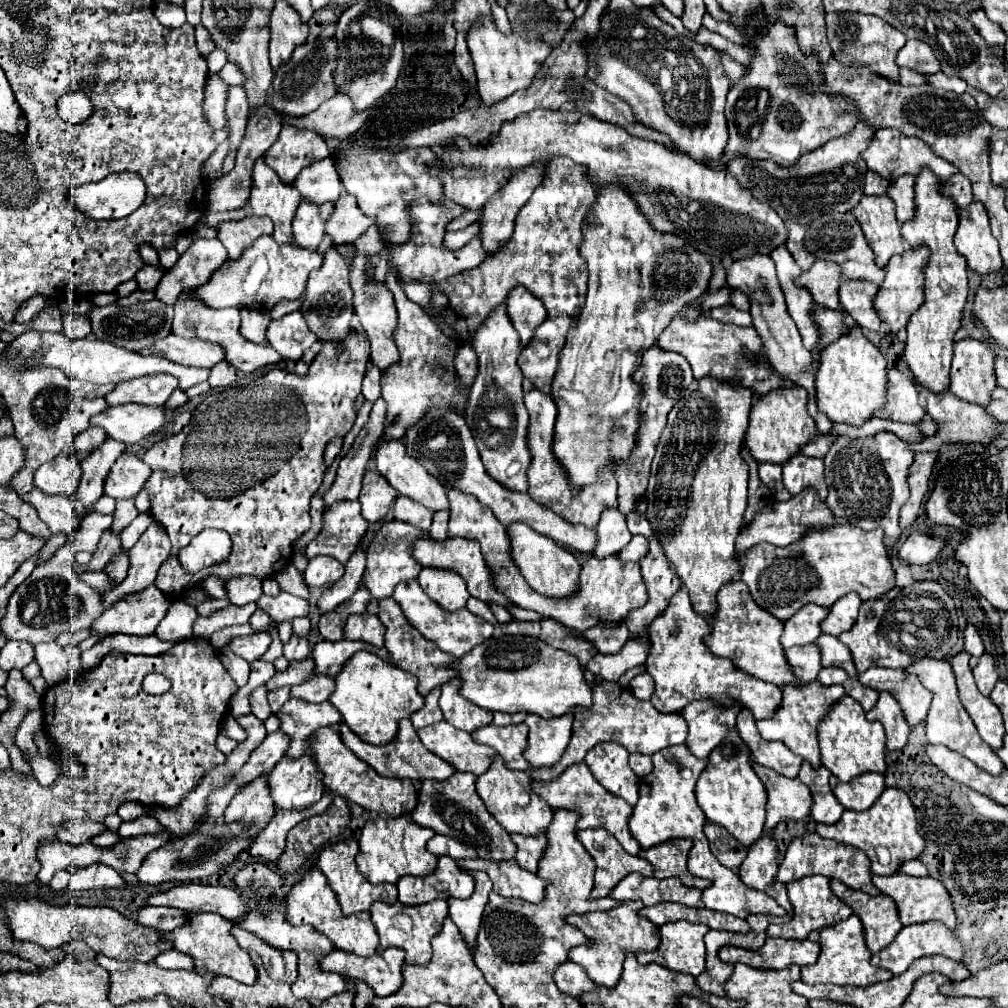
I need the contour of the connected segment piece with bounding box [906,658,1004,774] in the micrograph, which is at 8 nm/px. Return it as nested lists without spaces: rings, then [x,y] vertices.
[[[922,658],[922,660],[912,662],[906,668],[906,674],[916,674],[920,678],[920,682],[930,692],[934,692],[932,716],[926,718],[926,738],[928,738],[928,742],[930,744],[944,744],[946,748],[950,748],[950,750],[966,756],[968,760],[972,760],[978,768],[984,768],[990,774],[1000,774],[1000,770],[1004,770],[1004,764],[992,752],[992,748],[980,738],[980,734],[976,734],[976,726],[972,726],[972,720],[968,718],[968,714],[964,714],[964,708],[960,706],[960,698],[956,694],[954,674],[952,674],[952,668],[948,666],[948,660]]]

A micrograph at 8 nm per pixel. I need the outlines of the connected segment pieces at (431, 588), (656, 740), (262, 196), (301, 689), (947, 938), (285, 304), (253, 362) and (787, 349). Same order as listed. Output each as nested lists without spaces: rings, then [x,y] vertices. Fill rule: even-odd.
[[[424,568],[418,576],[418,584],[434,602],[438,602],[444,610],[450,612],[464,608],[470,598],[464,580],[452,570]]]
[[[584,670],[584,680],[588,682],[592,690],[592,706],[576,706],[574,710],[574,728],[572,728],[572,740],[562,754],[562,758],[554,766],[544,768],[530,768],[532,778],[540,780],[552,780],[560,772],[564,772],[568,766],[582,762],[586,752],[594,748],[600,742],[618,742],[622,744],[630,754],[654,754],[666,746],[672,744],[684,744],[684,738],[688,734],[688,726],[680,714],[660,714],[650,700],[638,700],[628,688],[622,688],[616,682],[596,680],[596,676],[590,670]]]
[[[260,158],[252,174],[250,208],[256,216],[268,216],[274,222],[274,240],[278,244],[294,240],[292,220],[300,202],[300,194],[296,194],[292,186],[282,184],[280,178],[276,178],[276,172]]]
[[[310,678],[310,682],[292,686],[290,696],[304,702],[320,704],[332,694],[332,690],[334,690],[334,678]]]
[[[926,922],[926,924],[904,926],[904,928],[896,934],[896,938],[894,938],[894,942],[892,942],[890,946],[886,946],[884,950],[872,954],[870,962],[872,962],[874,966],[880,966],[880,968],[892,972],[894,976],[898,976],[898,974],[902,974],[902,972],[912,964],[912,960],[918,960],[918,958],[922,958],[922,956],[932,956],[932,954],[940,954],[940,956],[946,956],[946,958],[952,958],[952,960],[958,960],[958,962],[962,960],[962,954],[964,954],[962,944],[956,940],[956,936],[954,936],[948,928],[944,928],[940,922]]]
[[[298,298],[298,300],[282,300],[282,302],[278,302],[272,310],[270,310],[270,316],[276,320],[276,318],[282,318],[284,314],[288,314],[288,312],[294,312],[294,310],[298,310],[300,308],[300,302],[302,302],[302,298]]]
[[[186,288],[182,290],[182,294],[178,296],[178,302],[174,304],[174,322],[172,322],[172,334],[178,334],[182,338],[198,338],[198,340],[206,340],[206,342],[214,342],[220,344],[224,348],[226,360],[242,372],[254,372],[258,368],[266,368],[266,366],[274,366],[280,362],[280,354],[276,354],[276,350],[272,350],[270,346],[258,346],[248,342],[242,334],[240,334],[240,312],[238,310],[216,310],[216,308],[208,308],[198,296],[194,288]]]
[[[756,254],[752,258],[736,260],[736,264],[732,264],[728,268],[728,278],[726,280],[728,280],[728,286],[742,290],[750,298],[752,326],[756,328],[758,336],[762,338],[764,354],[766,354],[770,366],[778,374],[782,374],[784,380],[794,382],[794,384],[798,384],[798,386],[802,386],[802,388],[808,390],[808,412],[814,418],[818,432],[820,434],[828,434],[830,428],[832,428],[832,422],[828,422],[826,414],[818,412],[816,400],[814,400],[814,396],[816,396],[814,378],[816,378],[818,364],[816,364],[816,358],[812,354],[808,354],[808,350],[804,350],[802,338],[798,334],[798,328],[796,328],[796,324],[792,322],[792,318],[790,318],[788,310],[786,310],[784,294],[782,294],[782,288],[780,288],[778,280],[776,280],[776,270],[774,270],[772,258],[764,256],[764,254]]]

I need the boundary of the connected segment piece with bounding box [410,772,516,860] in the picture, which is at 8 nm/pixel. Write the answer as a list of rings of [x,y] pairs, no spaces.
[[[456,772],[446,780],[420,780],[418,788],[418,804],[410,812],[412,820],[420,826],[432,828],[436,834],[444,834],[450,838],[456,838],[458,842],[464,842],[472,848],[476,848],[480,858],[492,858],[492,860],[508,860],[514,858],[516,846],[510,838],[510,834],[488,814],[486,806],[482,804],[480,796],[474,788],[476,776],[468,772]]]

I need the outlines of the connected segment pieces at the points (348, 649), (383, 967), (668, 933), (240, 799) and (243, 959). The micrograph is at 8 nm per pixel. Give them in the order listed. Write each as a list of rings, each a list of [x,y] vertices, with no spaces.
[[[322,640],[314,646],[310,654],[316,664],[314,676],[336,676],[338,670],[344,666],[344,662],[358,650],[368,650],[378,654],[380,658],[386,658],[386,648],[376,650],[374,646],[364,646],[364,642],[350,642],[350,640],[338,640],[338,642]]]
[[[334,948],[328,956],[324,956],[320,968],[324,972],[336,972],[348,980],[362,980],[376,996],[388,996],[400,988],[402,964],[404,950],[400,948],[386,948],[382,954],[374,954],[370,958]]]
[[[686,920],[668,922],[660,926],[660,946],[654,952],[638,952],[640,964],[656,962],[676,972],[698,976],[706,970],[704,964],[704,934],[710,928]]]
[[[262,776],[256,782],[240,788],[238,794],[232,798],[228,810],[224,812],[224,820],[226,822],[234,822],[234,820],[248,822],[252,830],[256,830],[258,834],[268,824],[266,820],[260,820],[260,818],[270,818],[275,813],[272,798],[268,796],[266,780],[268,778]]]
[[[194,912],[188,916],[188,922],[184,926],[178,926],[172,932],[162,934],[162,938],[172,942],[174,950],[190,954],[194,958],[194,966],[196,966],[198,974],[206,974],[206,972],[224,974],[242,984],[252,984],[252,982],[256,982],[256,968],[252,966],[248,952],[244,952],[244,950],[240,950],[240,946],[236,946],[236,940],[232,938],[230,930],[232,930],[232,922],[228,922],[226,918],[220,918],[218,914]]]

